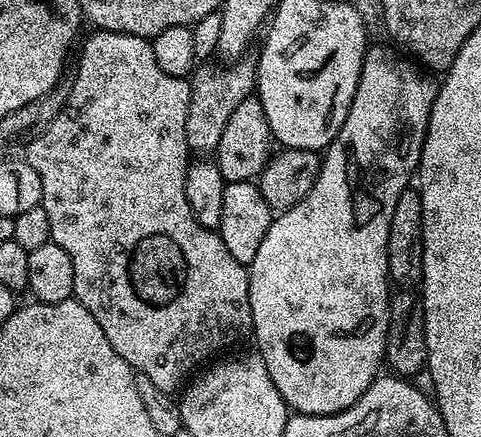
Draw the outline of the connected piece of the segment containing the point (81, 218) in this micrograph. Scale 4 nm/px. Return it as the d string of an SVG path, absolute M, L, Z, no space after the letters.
M96 29L91 33L95 34L89 35L84 40L83 51L79 54L79 67L76 68L71 78L67 107L61 112L61 116L53 119L53 124L49 124L49 128L45 128L45 132L41 132L41 136L26 143L25 160L41 178L41 192L43 193L41 205L45 208L45 216L49 216L51 241L65 248L65 252L69 252L69 260L73 260L75 301L89 308L89 312L93 312L93 320L101 324L101 332L105 332L109 344L113 344L113 352L117 352L121 360L129 363L132 370L149 376L157 388L175 392L204 363L214 359L216 357L214 354L218 350L227 350L230 346L237 345L242 338L252 337L253 312L249 304L249 270L237 260L233 260L229 248L225 248L218 232L205 228L193 216L189 208L189 200L185 196L185 180L189 165L185 120L189 116L190 81L187 78L169 76L161 72L157 60L153 57L153 48L148 39L112 30Z

